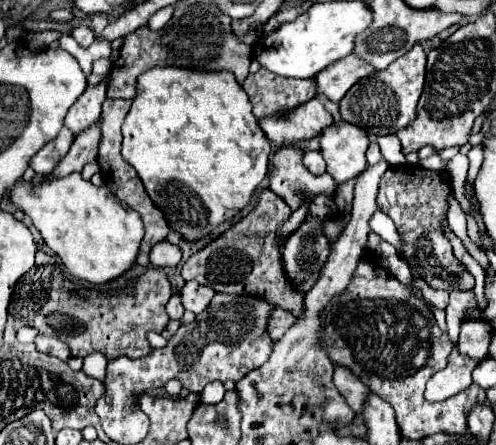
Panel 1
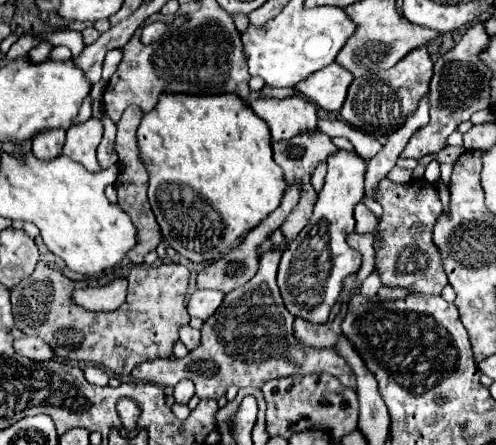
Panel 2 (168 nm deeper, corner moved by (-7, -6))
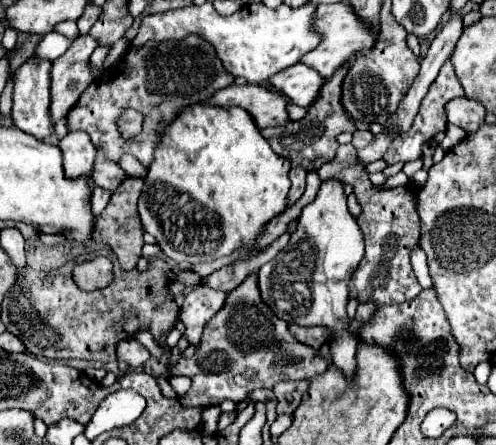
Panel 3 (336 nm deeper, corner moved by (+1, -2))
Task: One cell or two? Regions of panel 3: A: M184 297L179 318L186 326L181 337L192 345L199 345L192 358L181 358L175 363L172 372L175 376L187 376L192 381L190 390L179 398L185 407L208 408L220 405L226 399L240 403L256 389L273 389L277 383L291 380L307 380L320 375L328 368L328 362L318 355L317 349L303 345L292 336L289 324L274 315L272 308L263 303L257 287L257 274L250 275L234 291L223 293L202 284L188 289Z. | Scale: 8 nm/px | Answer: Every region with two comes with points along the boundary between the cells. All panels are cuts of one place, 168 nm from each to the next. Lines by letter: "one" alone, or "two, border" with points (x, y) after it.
A: two, border (227, 294), (220, 310), (203, 327), (199, 344)

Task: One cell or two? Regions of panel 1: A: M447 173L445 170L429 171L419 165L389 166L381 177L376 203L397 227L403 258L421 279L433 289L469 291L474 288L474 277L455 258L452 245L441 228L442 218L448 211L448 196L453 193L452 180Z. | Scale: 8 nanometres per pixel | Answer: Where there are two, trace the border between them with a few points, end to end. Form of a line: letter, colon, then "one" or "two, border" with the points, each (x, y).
A: one

